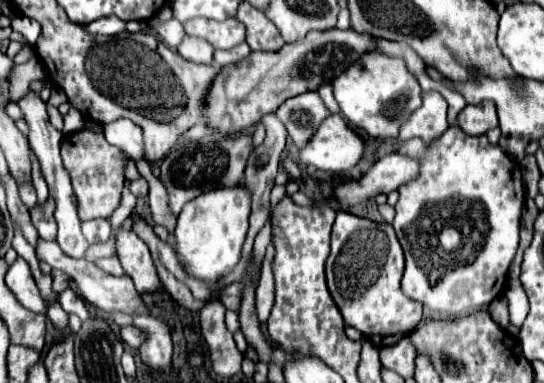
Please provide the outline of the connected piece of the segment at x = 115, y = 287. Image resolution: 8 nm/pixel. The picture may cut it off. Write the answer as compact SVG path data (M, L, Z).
M39 239L39 241L37 241L37 247L35 247L35 253L37 253L39 261L49 263L51 269L59 269L59 271L67 273L67 275L71 277L73 285L77 287L77 293L79 293L89 305L93 305L93 307L97 307L97 309L101 309L101 311L107 311L107 313L111 313L111 311L131 313L131 309L139 307L139 301L143 301L141 295L135 291L133 281L131 281L127 275L123 275L123 277L111 277L109 273L103 273L95 263L91 263L91 261L87 261L87 259L75 261L73 257L67 257L67 255L59 249L57 241Z

